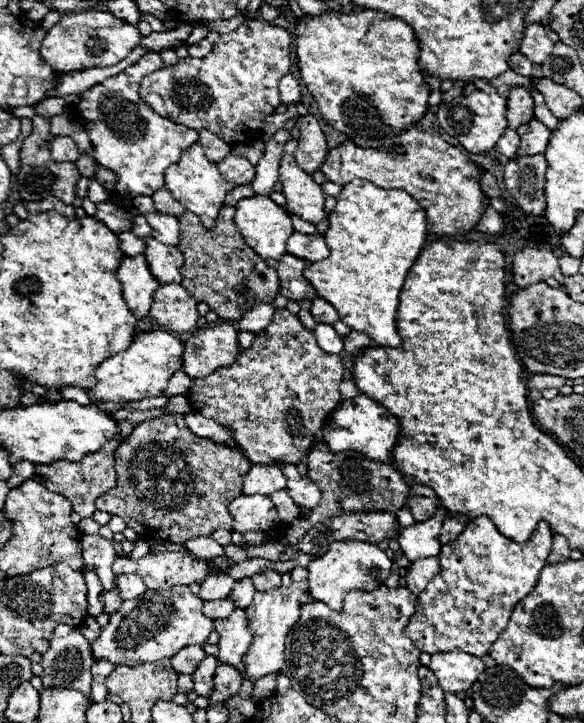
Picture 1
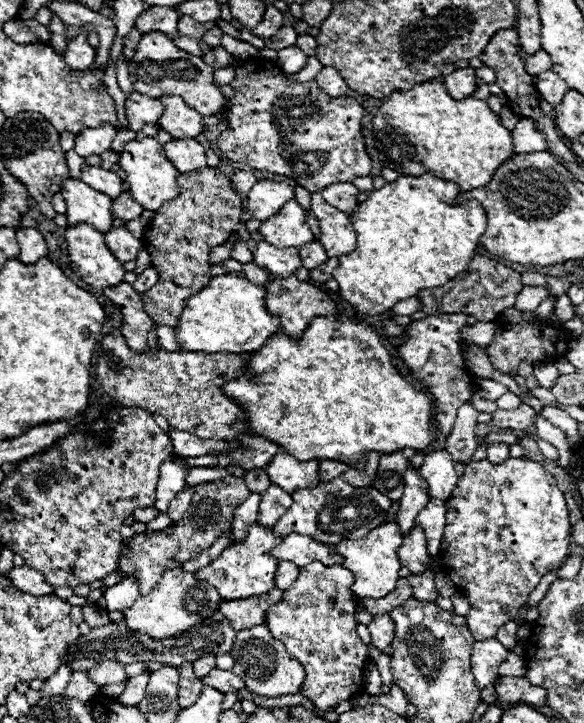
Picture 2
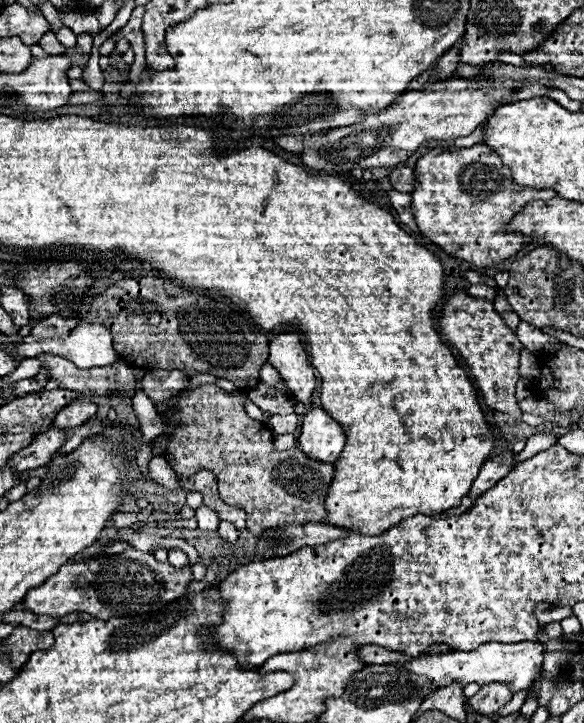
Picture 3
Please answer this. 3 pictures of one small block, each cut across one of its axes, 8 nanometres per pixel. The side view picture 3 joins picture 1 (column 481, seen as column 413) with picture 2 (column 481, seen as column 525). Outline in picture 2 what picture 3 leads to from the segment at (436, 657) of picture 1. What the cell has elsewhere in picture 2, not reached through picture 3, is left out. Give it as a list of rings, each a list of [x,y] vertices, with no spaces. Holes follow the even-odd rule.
[[[482,640],[476,642],[472,648],[472,672],[474,672],[474,682],[478,688],[486,688],[492,684],[492,680],[498,676],[498,666],[508,658],[508,650],[496,640]]]

